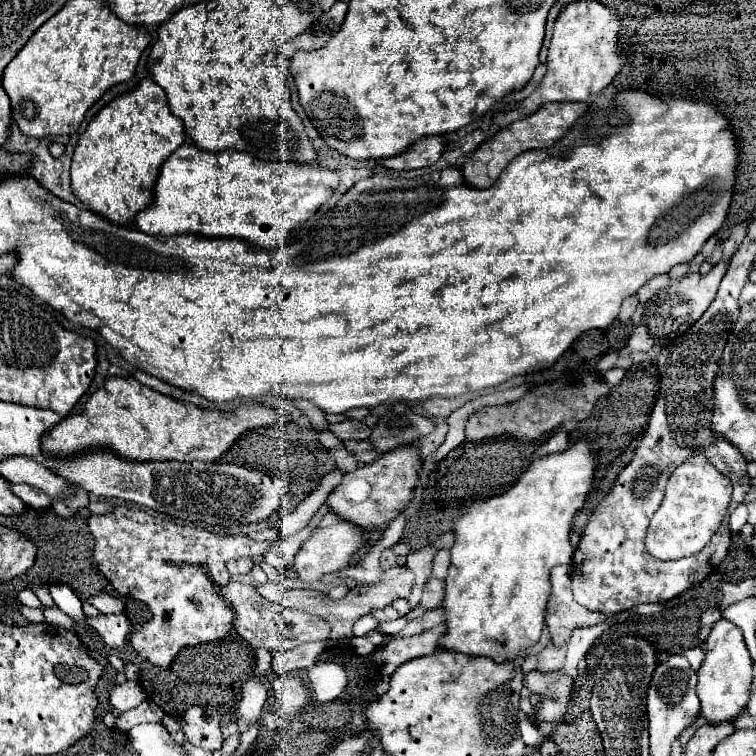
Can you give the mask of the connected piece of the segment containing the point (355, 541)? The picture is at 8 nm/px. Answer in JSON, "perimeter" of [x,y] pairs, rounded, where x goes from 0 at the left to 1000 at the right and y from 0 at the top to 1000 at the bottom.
{"perimeter":[[[447,689],[444,694],[434,697],[434,700],[418,700],[394,726],[386,753],[392,755],[392,761],[397,763],[399,771],[407,771],[413,766],[423,766],[431,758],[442,758],[452,750],[460,750],[460,739],[468,734],[468,729],[474,729],[479,721],[487,718],[487,705],[481,705],[479,700],[463,694],[460,689]]]}

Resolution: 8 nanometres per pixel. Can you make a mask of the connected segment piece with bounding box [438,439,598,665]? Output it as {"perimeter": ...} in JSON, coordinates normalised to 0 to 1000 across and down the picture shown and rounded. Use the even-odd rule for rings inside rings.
{"perimeter":[[[767,581],[743,599],[725,599],[712,610],[704,610],[672,649],[630,660],[614,673],[601,692],[603,716],[595,726],[598,747],[590,763],[590,792],[585,798],[593,835],[582,843],[582,856],[619,866],[653,869],[659,877],[675,874],[680,880],[690,880],[693,858],[706,853],[720,832],[720,806],[728,787],[728,753],[757,742],[757,689],[783,647],[788,618],[788,599],[780,594],[775,581]]]}

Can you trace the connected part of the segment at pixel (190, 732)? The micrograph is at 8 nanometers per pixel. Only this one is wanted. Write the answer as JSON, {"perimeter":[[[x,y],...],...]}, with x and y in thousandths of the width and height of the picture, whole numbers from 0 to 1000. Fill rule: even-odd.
{"perimeter":[[[254,933],[241,948],[241,970],[246,980],[257,988],[286,993],[294,988],[291,943],[286,935]]]}

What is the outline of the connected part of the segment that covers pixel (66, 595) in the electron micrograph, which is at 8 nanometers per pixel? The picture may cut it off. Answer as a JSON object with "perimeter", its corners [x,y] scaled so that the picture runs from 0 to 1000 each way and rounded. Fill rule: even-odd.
{"perimeter":[[[69,774],[66,787],[74,798],[77,806],[82,806],[87,813],[93,813],[98,821],[108,821],[108,800],[106,792],[95,784],[93,776],[87,774]]]}

